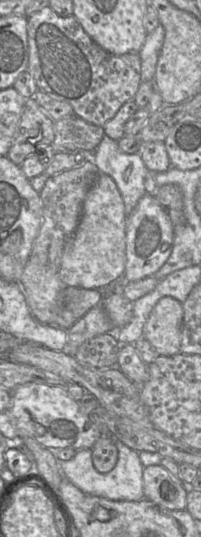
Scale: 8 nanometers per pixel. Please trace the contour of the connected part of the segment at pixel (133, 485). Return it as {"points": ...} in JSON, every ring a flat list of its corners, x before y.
{"points":[[115,440,118,450,118,460,115,467,108,473,100,473,93,466,91,449,77,450,75,456,68,461,59,462,63,477,67,478,82,492,114,501,139,501,144,498,143,470,144,467,160,465,161,457,158,453,140,451,139,453,121,441]]}

